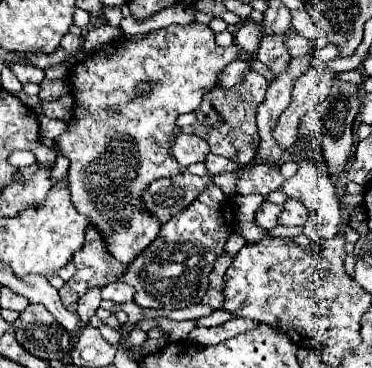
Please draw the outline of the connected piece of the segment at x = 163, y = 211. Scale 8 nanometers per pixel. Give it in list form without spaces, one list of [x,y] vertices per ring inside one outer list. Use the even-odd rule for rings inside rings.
[[[187,170],[173,176],[173,178],[159,178],[149,188],[145,188],[141,200],[145,212],[157,216],[161,224],[165,224],[169,218],[185,210],[199,194],[209,186],[209,182],[217,182],[225,194],[235,194],[235,182],[237,178],[233,174],[219,176],[193,176]]]

